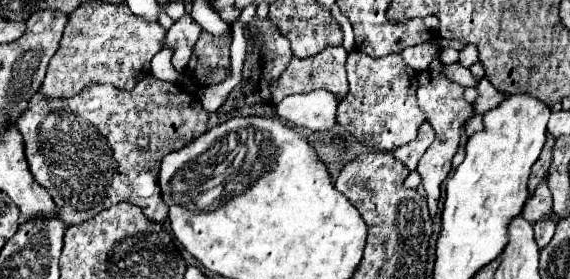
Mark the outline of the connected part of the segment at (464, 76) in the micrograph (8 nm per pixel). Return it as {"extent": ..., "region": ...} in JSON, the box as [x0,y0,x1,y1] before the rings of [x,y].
{"extent":[429,58,479,88],"region":[[[435,58],[429,68],[441,68],[441,70],[447,74],[447,78],[451,78],[453,82],[457,82],[457,84],[461,84],[461,86],[467,86],[467,88],[469,88],[469,86],[473,86],[473,88],[479,86],[479,80],[475,80],[475,76],[471,74],[471,70],[467,70],[467,68],[459,66],[459,64],[445,66],[439,58]]]}

